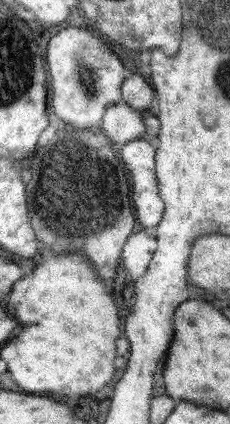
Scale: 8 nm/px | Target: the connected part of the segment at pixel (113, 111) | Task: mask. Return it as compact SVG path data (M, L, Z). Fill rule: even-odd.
M121 102L107 108L100 129L119 146L127 144L130 140L143 139L145 136L145 124L141 112Z

